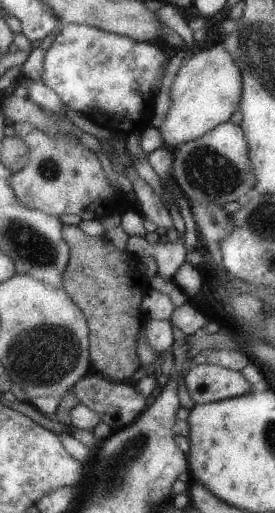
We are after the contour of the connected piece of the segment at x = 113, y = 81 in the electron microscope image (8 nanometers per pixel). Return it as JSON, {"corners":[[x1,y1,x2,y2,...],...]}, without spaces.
{"corners":[[67,23,62,25,59,34,45,51,42,64,42,83,51,88,71,110,81,112,93,124,106,128,111,133,117,132,119,118,127,112,129,124,135,126,141,122,145,106,152,104,153,96,163,76,169,57,157,41,136,41,128,36,117,35,89,25]]}

